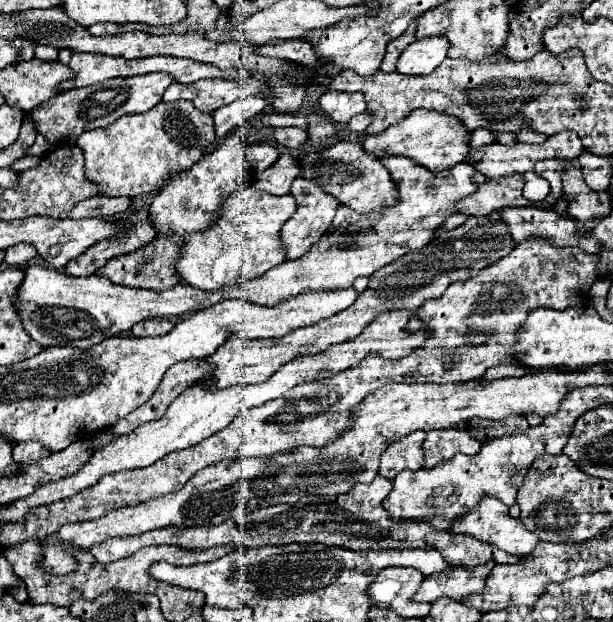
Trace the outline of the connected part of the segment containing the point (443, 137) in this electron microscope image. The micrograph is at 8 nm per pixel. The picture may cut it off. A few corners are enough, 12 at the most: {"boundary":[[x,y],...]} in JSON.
{"boundary":[[415,109],[363,147],[399,155],[429,171],[465,161],[471,131],[463,121]]}

